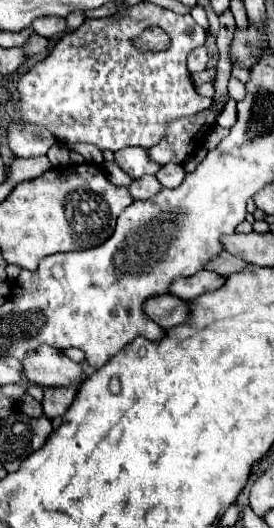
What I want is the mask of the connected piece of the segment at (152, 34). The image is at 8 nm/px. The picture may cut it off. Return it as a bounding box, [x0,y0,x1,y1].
[132,27,168,51]

